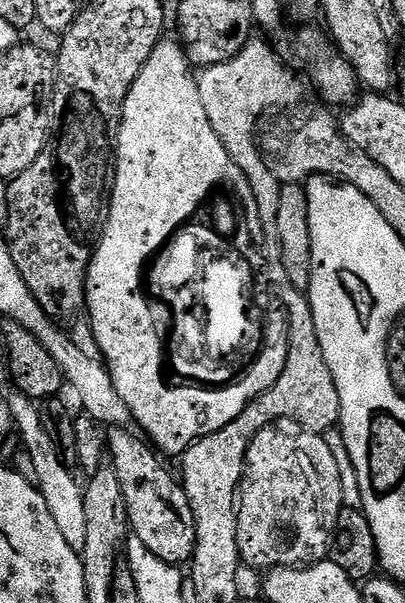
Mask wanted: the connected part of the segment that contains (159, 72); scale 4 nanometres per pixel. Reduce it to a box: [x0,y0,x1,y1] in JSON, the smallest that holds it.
[86,41,288,457]

